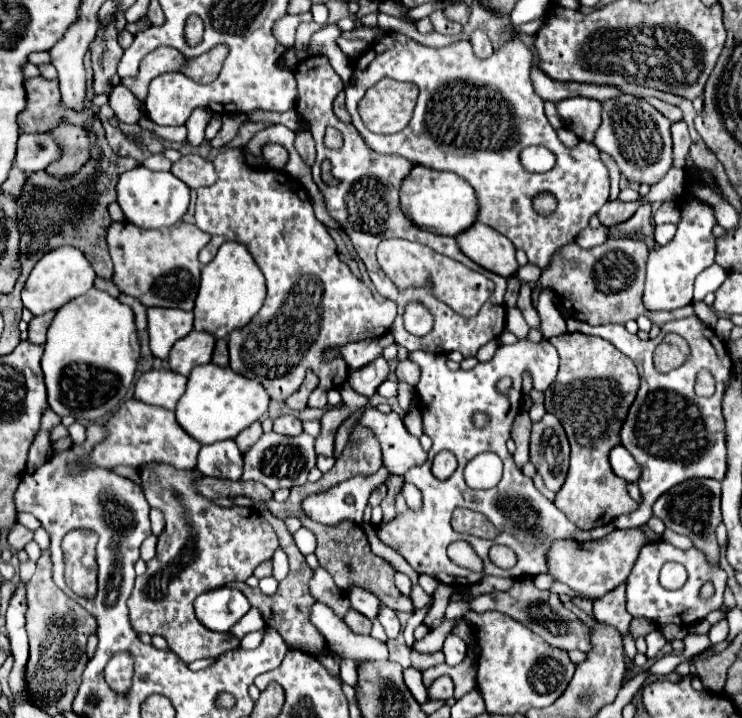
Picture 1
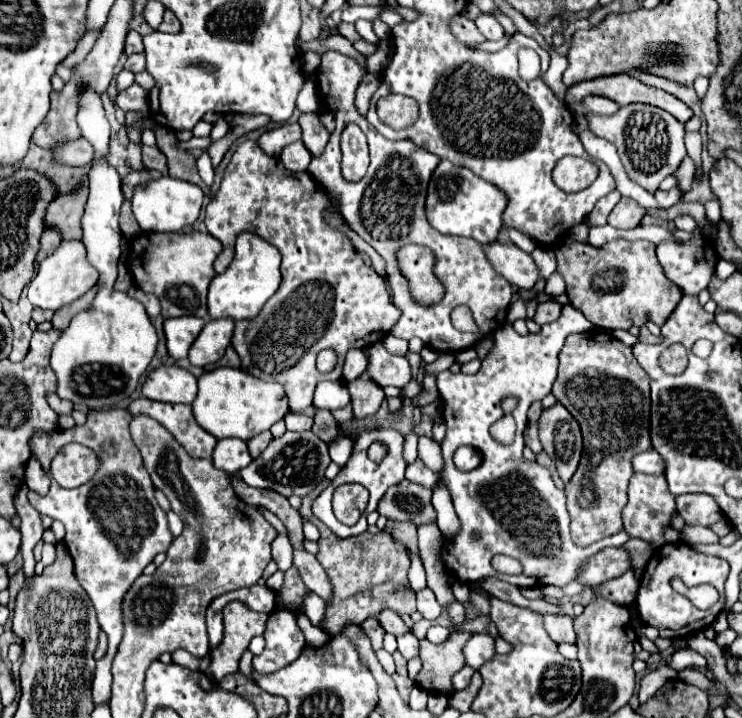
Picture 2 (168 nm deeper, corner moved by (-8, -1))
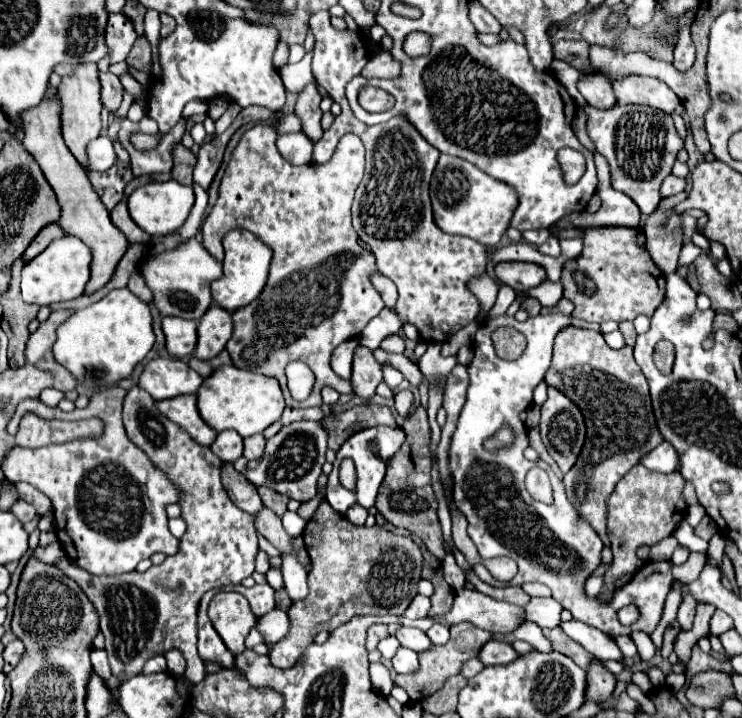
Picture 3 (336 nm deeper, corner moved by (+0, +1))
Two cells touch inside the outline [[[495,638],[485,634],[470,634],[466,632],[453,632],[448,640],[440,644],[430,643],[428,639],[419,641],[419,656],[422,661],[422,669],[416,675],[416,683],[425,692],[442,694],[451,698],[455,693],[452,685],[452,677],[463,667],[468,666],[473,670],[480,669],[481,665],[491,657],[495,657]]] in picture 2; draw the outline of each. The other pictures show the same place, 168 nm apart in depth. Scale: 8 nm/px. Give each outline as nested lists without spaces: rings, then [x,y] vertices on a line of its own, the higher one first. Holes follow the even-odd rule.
[[[453,632],[448,640],[440,644],[430,643],[428,639],[419,641],[419,656],[422,669],[416,675],[416,683],[425,692],[442,694],[451,698],[455,693],[452,677],[465,667],[462,648],[472,634]]]
[[[472,634],[470,640],[462,648],[465,666],[478,670],[485,661],[491,660],[491,657],[495,657],[494,642],[495,638],[491,636]]]

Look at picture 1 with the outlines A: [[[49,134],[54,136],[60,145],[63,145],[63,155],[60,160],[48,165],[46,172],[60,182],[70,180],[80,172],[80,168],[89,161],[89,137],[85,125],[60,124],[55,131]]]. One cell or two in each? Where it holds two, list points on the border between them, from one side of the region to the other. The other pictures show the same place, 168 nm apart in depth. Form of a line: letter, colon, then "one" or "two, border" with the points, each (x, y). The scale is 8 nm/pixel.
A: one

